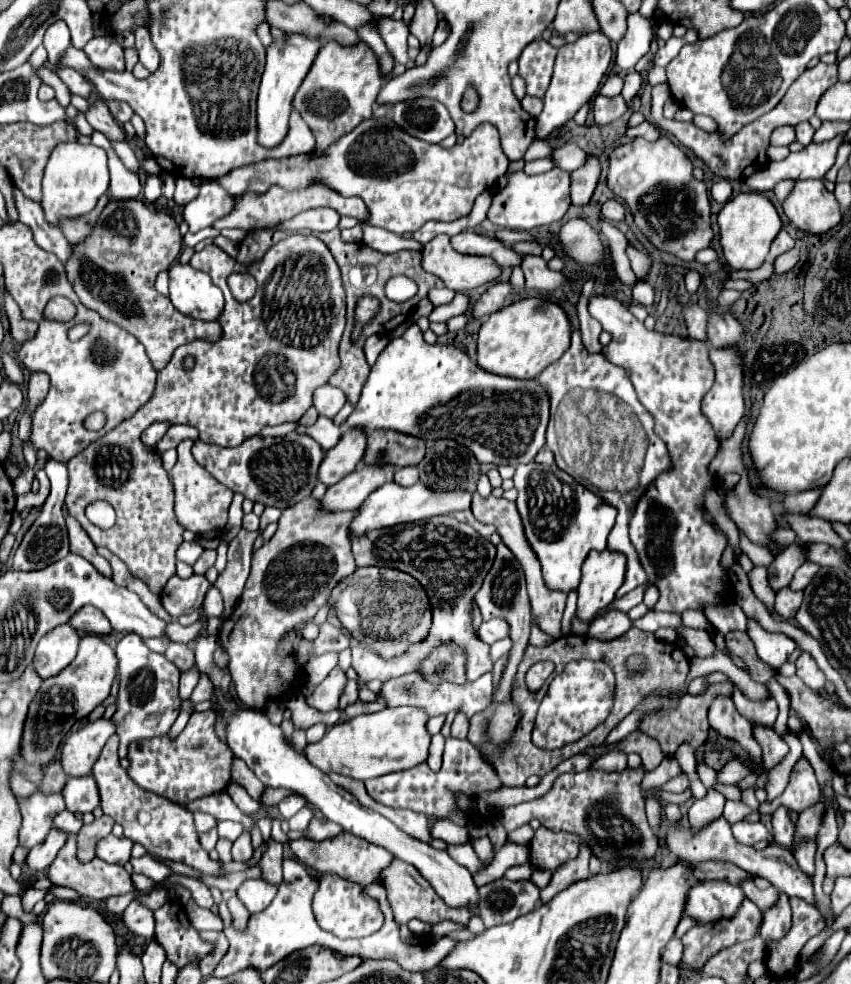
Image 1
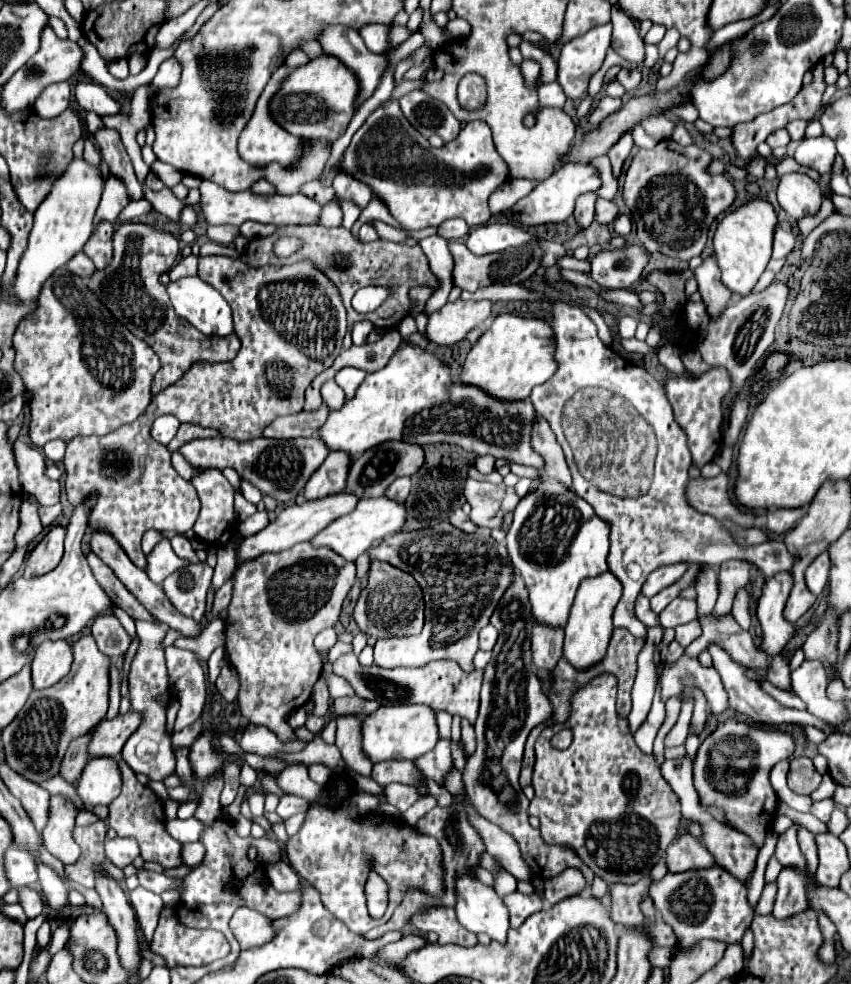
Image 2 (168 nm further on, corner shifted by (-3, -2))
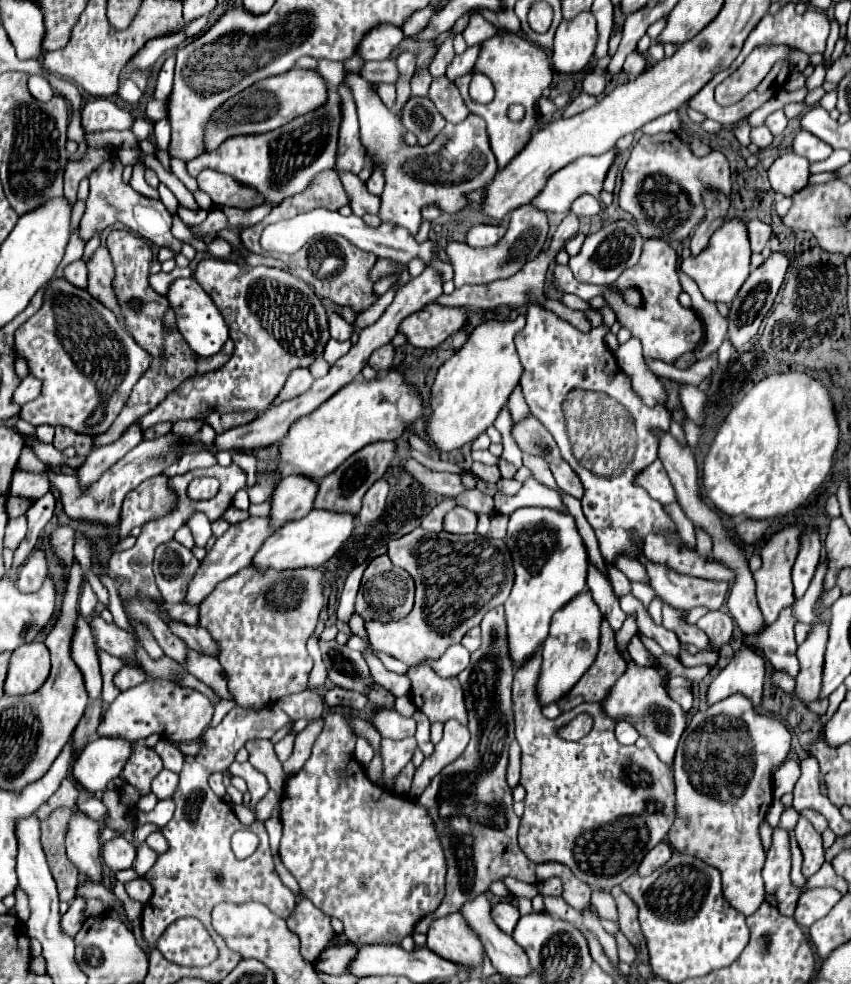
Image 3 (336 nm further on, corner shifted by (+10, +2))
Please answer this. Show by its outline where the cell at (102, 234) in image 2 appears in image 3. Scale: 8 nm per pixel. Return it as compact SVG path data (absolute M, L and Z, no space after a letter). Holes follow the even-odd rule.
M100 246L90 256L90 260L86 262L86 268L88 268L88 292L94 298L100 298L100 302L104 302L112 312L116 312L116 298L114 298L114 292L110 290L112 288L110 280L114 272L112 272L112 260L106 246Z

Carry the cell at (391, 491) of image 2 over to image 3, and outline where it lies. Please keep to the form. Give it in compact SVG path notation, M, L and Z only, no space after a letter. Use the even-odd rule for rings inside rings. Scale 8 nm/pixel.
M382 478L366 492L364 502L362 502L362 510L360 510L360 516L358 516L360 526L370 526L370 524L374 524L380 518L380 514L384 512L384 506L386 506L388 490L390 490L390 486Z

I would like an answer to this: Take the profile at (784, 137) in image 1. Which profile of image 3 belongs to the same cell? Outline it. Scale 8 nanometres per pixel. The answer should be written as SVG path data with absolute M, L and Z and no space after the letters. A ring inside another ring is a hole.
M758 126L758 128L752 128L750 132L750 140L760 146L760 148L768 148L774 140L774 136L770 134L770 130L766 130L766 126Z

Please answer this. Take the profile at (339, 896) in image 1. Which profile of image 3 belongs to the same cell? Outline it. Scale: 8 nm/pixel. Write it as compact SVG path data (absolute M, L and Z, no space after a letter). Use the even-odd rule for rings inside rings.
M340 712L328 714L324 718L324 730L318 736L318 740L314 742L312 756L308 758L304 768L286 782L284 796L282 796L282 810L280 810L280 818L282 818L282 824L284 824L284 836L282 836L282 842L280 842L280 858L282 858L282 864L288 868L288 872L298 880L302 896L310 898L314 902L314 906L318 906L324 914L338 918L344 924L344 936L352 944L356 944L356 946L362 946L362 944L396 944L406 934L412 934L414 924L422 916L434 912L438 908L438 904L442 902L446 860L444 860L442 846L440 846L440 840L436 836L434 824L430 822L430 816L426 814L426 810L420 804L416 804L414 800L408 800L404 796L396 796L394 792L388 792L386 788L372 784L368 780L364 768L360 766L360 762L354 758L354 744L356 744L356 736L348 728L344 714L340 714Z

